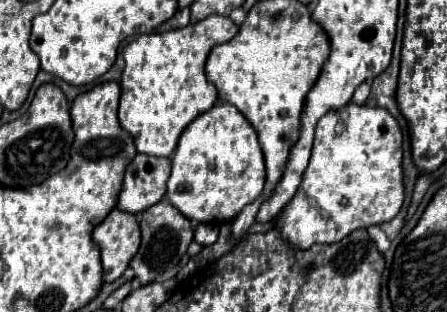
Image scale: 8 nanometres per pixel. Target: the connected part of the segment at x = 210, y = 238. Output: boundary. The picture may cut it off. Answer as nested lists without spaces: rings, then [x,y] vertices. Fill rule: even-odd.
[[[200,223],[200,225],[196,225],[194,241],[198,245],[202,245],[202,247],[214,245],[216,239],[218,239],[218,225],[214,225],[214,223]]]

